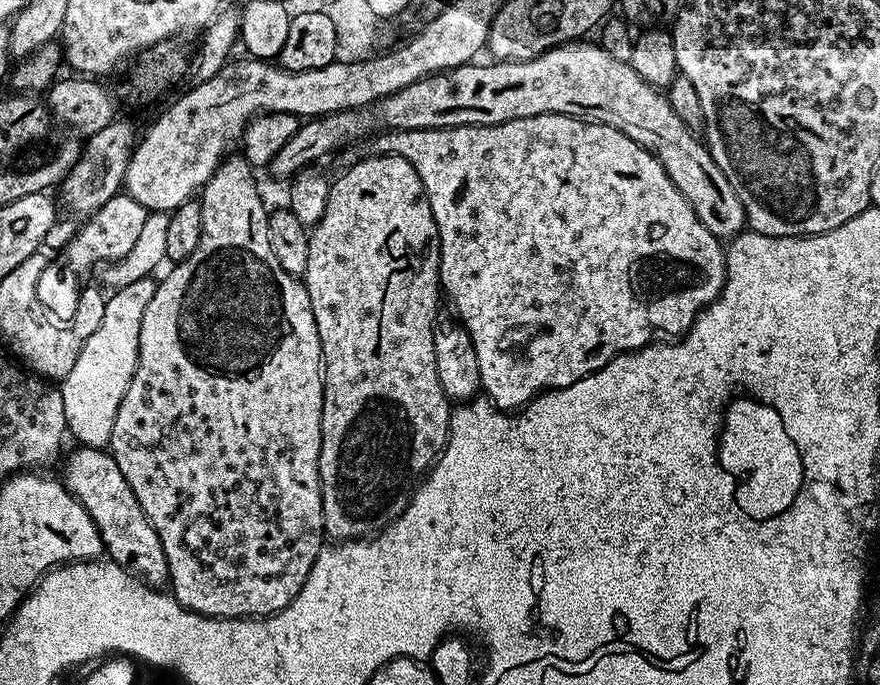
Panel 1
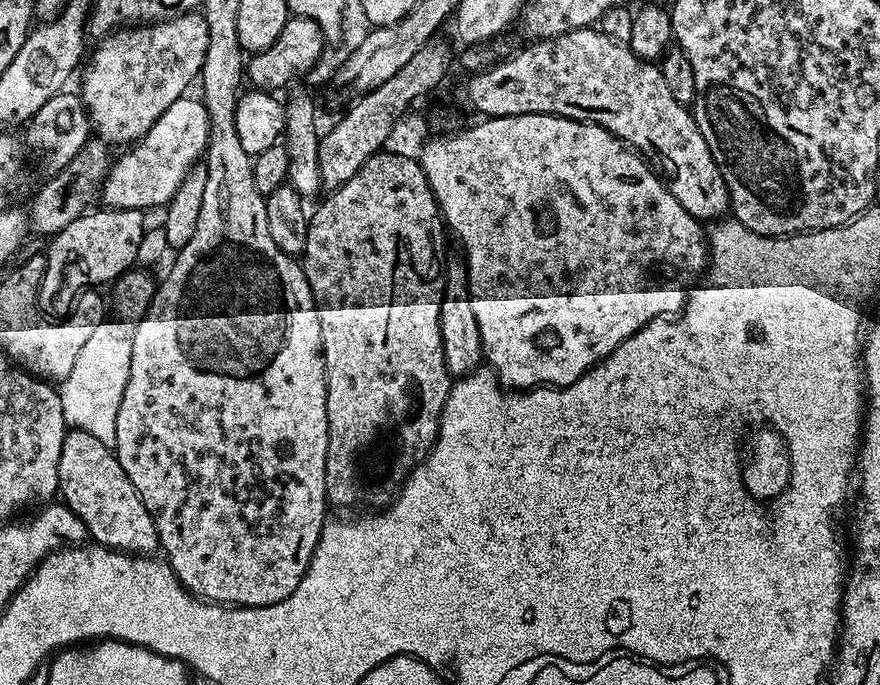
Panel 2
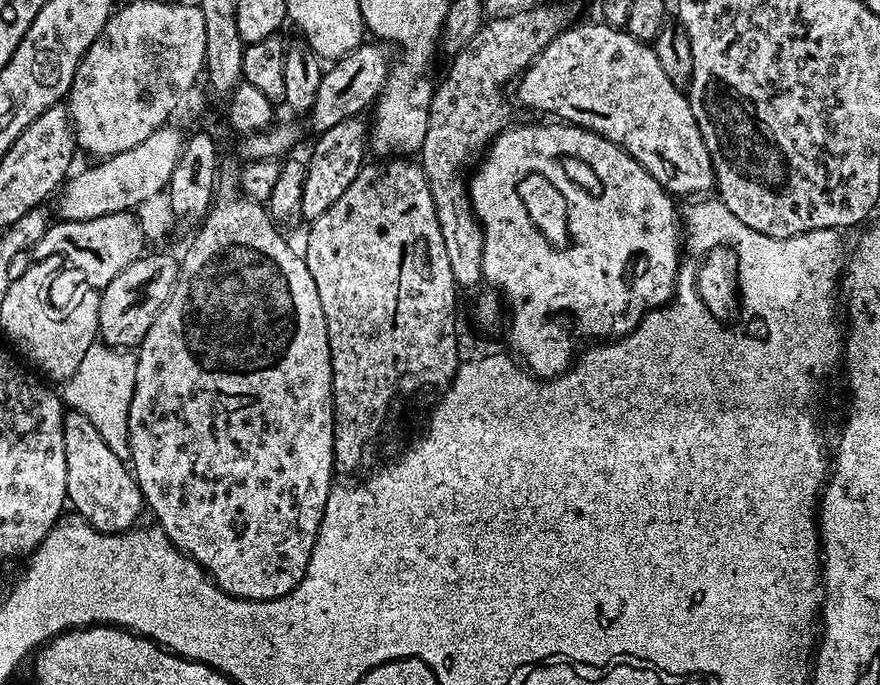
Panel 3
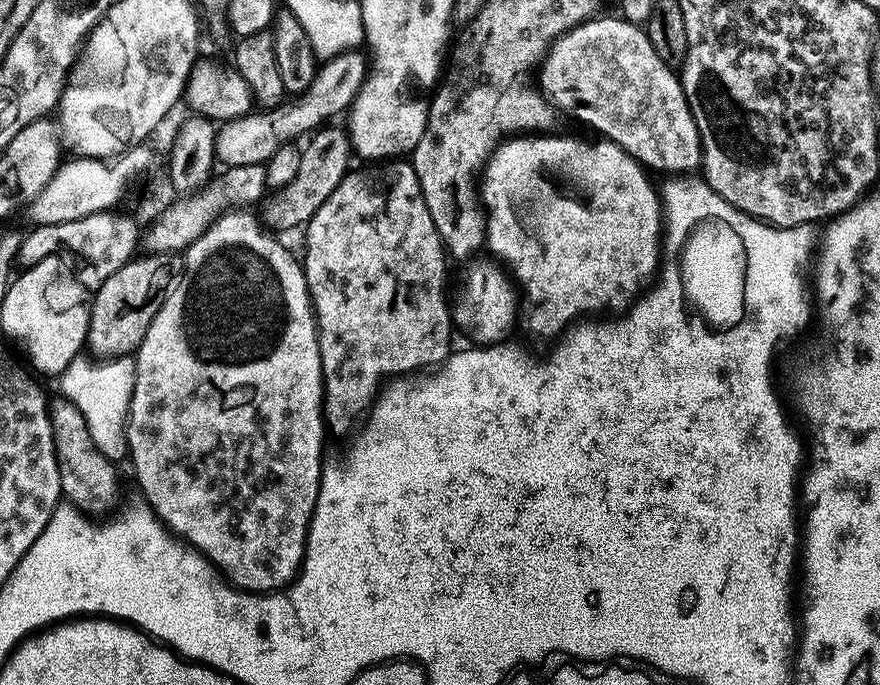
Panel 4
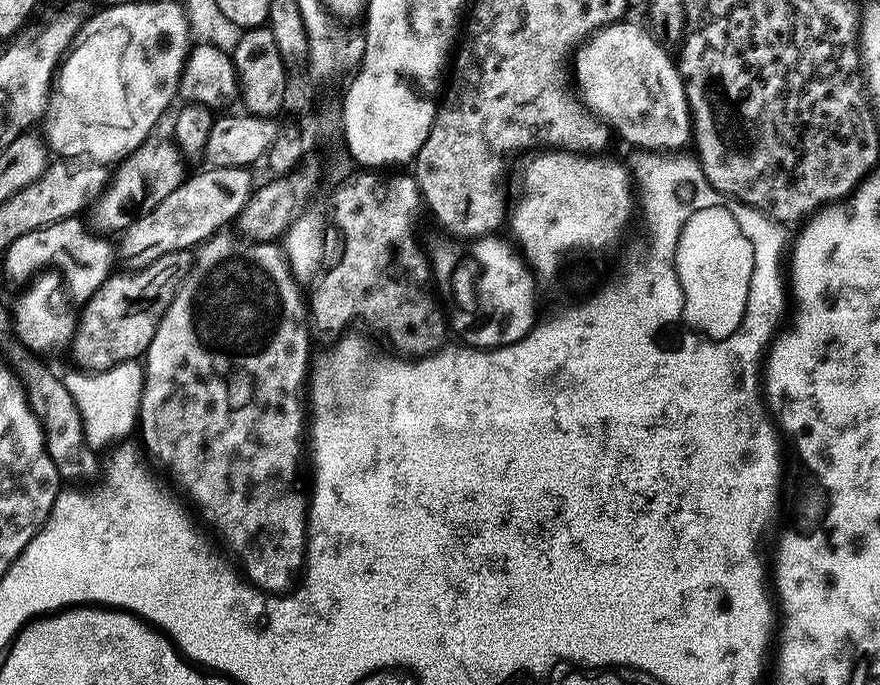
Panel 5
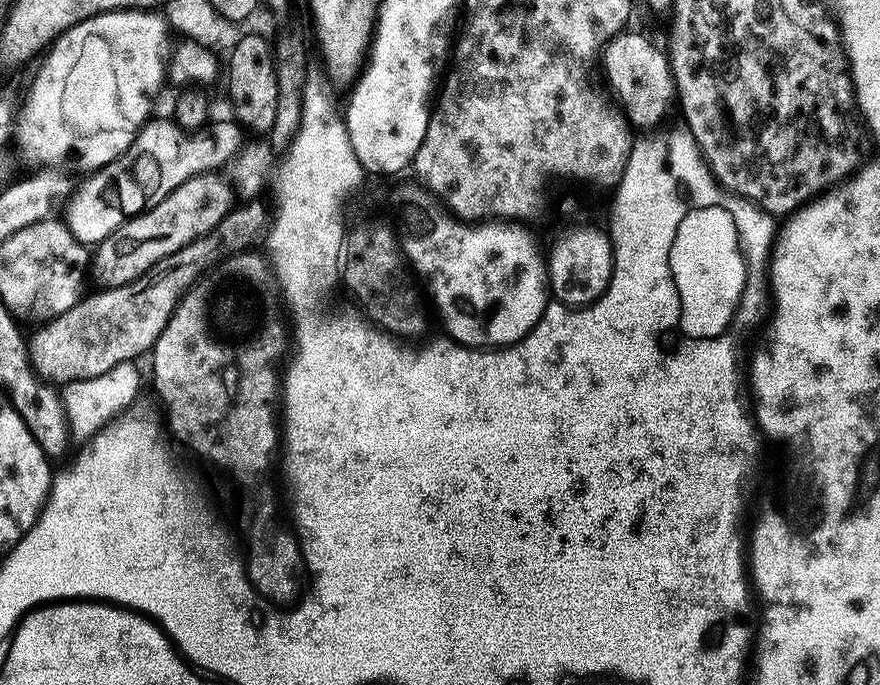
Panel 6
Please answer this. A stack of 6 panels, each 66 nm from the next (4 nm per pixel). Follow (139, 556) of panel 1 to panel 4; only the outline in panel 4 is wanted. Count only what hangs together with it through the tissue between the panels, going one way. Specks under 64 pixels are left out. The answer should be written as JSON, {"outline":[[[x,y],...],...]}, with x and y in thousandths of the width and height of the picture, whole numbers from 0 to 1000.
{"outline":[[[74,578],[59,584],[56,597],[59,638],[63,645],[64,672],[67,674],[69,720],[83,734],[91,739],[107,733],[120,733],[132,721],[133,683],[128,673],[120,670],[102,639],[101,623],[93,601]]]}

